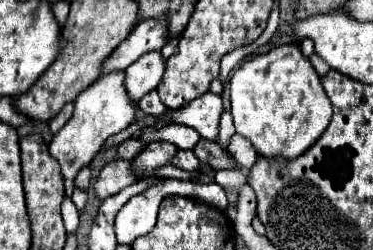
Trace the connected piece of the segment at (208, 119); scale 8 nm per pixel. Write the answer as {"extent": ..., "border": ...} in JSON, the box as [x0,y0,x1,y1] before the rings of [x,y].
{"extent":[157,93,223,141],"border":[[[205,93],[205,95],[197,97],[195,101],[187,103],[185,107],[181,107],[179,111],[175,111],[173,115],[169,115],[167,121],[157,123],[157,127],[177,121],[177,123],[185,123],[185,125],[197,129],[197,133],[201,137],[211,137],[213,141],[217,141],[217,125],[219,125],[219,115],[223,109],[219,95]]]}

